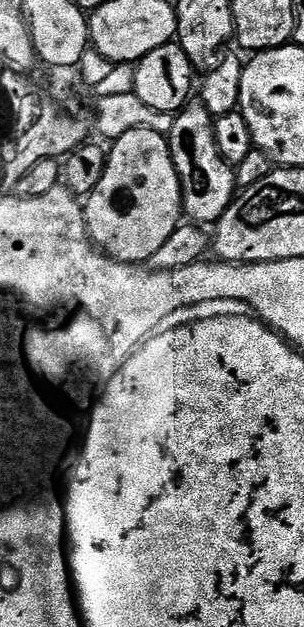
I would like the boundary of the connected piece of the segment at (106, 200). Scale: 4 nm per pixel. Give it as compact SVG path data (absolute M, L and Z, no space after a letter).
M134 129L112 141L108 149L104 175L84 201L85 233L105 256L119 263L146 263L176 231L183 220L182 184L172 163L172 151L167 134L150 129Z

